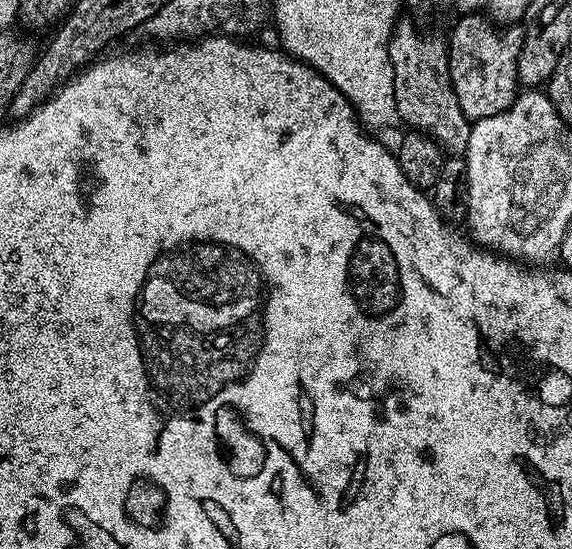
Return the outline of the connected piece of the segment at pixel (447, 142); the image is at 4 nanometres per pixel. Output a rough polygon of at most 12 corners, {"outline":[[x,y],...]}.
{"outline":[[395,24],[389,65],[399,122],[448,153],[472,123],[448,68],[448,44]]}

